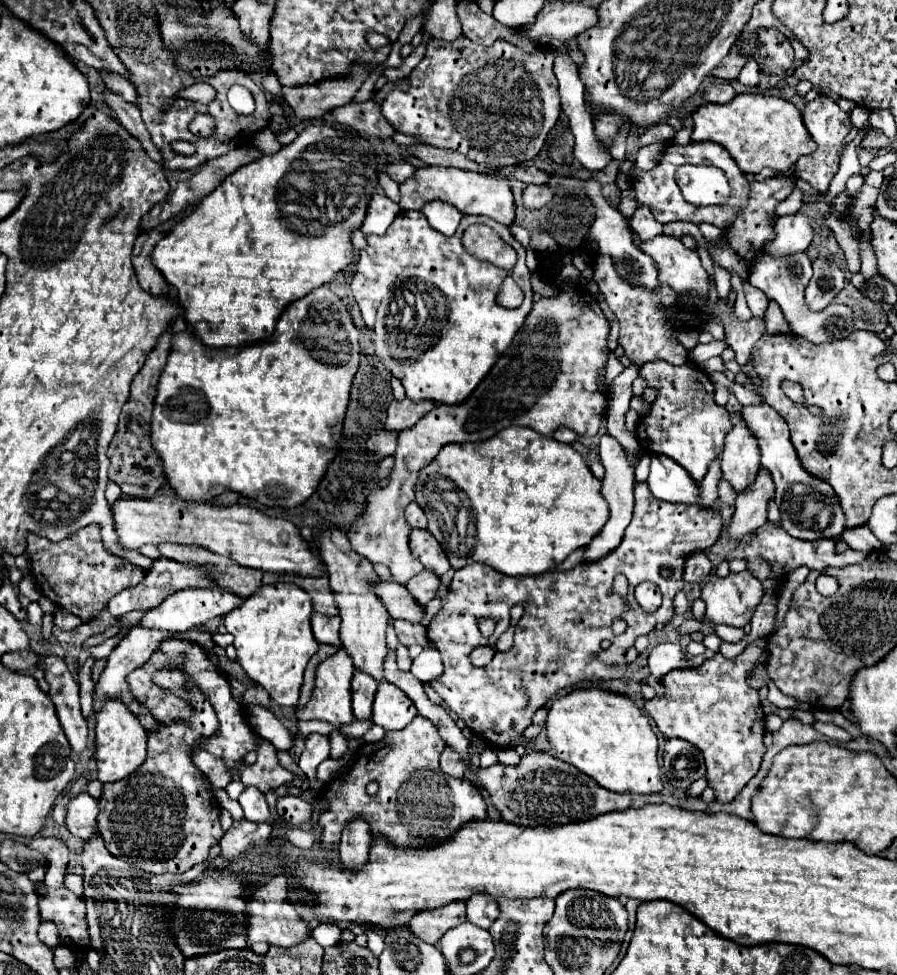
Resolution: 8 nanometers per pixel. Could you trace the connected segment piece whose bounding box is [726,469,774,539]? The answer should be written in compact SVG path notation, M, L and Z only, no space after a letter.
M760 469L756 481L736 497L736 509L728 525L730 539L742 539L766 523L766 505L774 497L774 483L766 469Z

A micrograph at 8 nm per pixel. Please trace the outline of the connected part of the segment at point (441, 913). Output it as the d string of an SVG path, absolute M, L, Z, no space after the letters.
M454 901L438 909L418 911L410 919L410 931L426 943L438 943L442 935L466 919L466 903Z

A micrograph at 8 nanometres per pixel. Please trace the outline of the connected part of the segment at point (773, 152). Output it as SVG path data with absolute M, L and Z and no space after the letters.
M740 93L724 105L706 103L692 113L692 121L692 141L714 141L722 145L744 173L756 175L764 167L784 173L794 167L798 157L816 149L814 139L802 123L800 111L792 103L774 95Z

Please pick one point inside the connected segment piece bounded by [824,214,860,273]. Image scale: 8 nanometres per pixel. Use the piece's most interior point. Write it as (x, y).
(846, 235)

